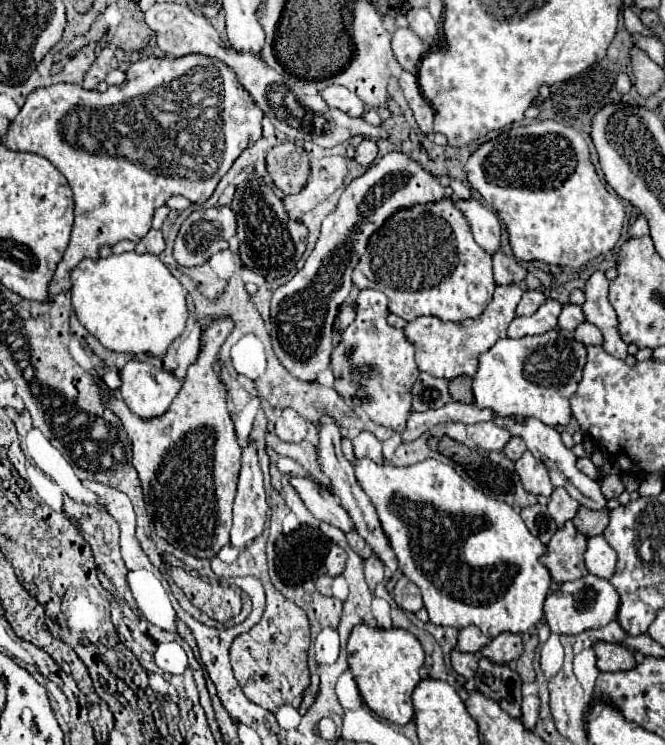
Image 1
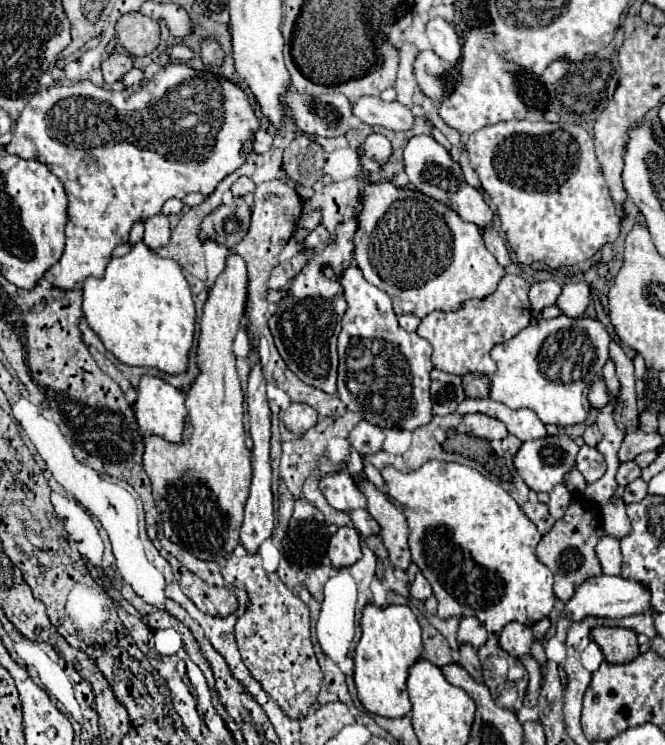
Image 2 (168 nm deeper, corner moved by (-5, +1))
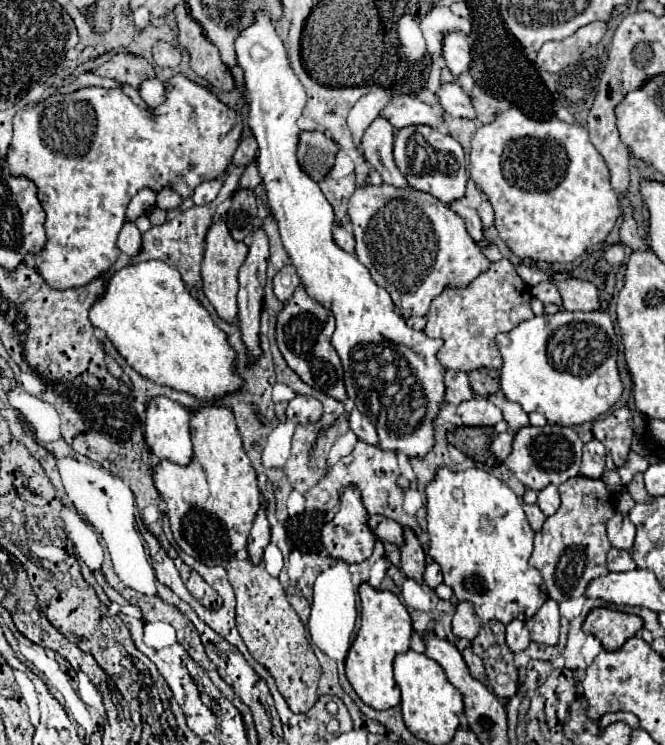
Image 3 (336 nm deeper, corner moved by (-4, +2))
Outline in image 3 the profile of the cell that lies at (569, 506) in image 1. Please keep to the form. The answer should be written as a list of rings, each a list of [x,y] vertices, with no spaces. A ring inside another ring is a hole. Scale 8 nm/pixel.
[[[548,485],[542,491],[538,491],[538,503],[536,503],[544,515],[554,515],[560,507],[560,495],[556,485]]]

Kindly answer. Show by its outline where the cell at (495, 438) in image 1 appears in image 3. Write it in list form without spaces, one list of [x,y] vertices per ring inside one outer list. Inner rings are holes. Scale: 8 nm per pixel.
[[[474,397],[474,399],[462,401],[458,405],[458,415],[462,417],[462,423],[470,427],[496,425],[498,421],[502,421],[502,411],[486,397],[478,397],[478,399]]]

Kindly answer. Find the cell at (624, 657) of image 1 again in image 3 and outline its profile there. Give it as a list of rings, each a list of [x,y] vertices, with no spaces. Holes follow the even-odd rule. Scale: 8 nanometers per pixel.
[[[596,607],[584,619],[582,629],[586,633],[596,635],[602,641],[604,649],[616,651],[630,637],[634,637],[636,631],[642,629],[642,619],[638,615],[614,611],[614,609],[608,609],[608,607],[600,607],[600,609]]]

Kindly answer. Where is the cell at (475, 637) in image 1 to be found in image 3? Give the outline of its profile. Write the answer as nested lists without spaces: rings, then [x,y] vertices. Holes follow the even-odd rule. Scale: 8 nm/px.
[[[460,601],[456,605],[456,613],[454,613],[454,619],[452,619],[452,631],[456,637],[464,637],[468,641],[472,641],[480,629],[482,621],[480,617],[476,615],[474,607],[470,601]]]

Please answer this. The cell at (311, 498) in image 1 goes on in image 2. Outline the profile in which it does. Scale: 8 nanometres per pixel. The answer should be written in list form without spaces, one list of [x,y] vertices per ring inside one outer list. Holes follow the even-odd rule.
[[[349,510],[349,518],[355,526],[355,530],[359,530],[359,534],[371,536],[371,534],[379,534],[379,524],[369,516],[367,510]]]

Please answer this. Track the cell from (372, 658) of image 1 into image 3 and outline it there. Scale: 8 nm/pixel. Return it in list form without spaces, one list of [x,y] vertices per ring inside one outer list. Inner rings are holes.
[[[362,583],[358,595],[362,607],[360,629],[346,657],[346,677],[366,705],[382,711],[398,705],[400,701],[400,691],[396,689],[396,681],[392,673],[392,659],[394,655],[410,649],[410,637],[414,631],[412,619],[408,615],[406,605],[392,591],[378,591],[368,583]]]

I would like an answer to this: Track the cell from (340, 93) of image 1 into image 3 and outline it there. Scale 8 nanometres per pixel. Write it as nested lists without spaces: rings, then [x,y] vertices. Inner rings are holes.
[[[394,95],[380,115],[384,115],[396,129],[412,123],[428,123],[432,127],[442,123],[442,113],[412,95]]]

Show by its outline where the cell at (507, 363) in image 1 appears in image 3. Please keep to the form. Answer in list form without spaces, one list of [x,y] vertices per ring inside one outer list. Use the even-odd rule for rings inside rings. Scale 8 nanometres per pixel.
[[[558,311],[554,315],[538,315],[528,321],[522,321],[508,333],[498,335],[498,349],[504,359],[500,373],[500,389],[502,393],[520,403],[526,413],[542,413],[548,423],[560,425],[582,425],[596,421],[602,417],[620,397],[622,397],[622,381],[618,375],[616,355],[618,355],[618,339],[614,333],[612,319],[606,311]]]

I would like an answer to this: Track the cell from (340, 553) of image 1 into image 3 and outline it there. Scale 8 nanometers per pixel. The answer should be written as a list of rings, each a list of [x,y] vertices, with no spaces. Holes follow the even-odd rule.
[[[348,487],[344,489],[342,493],[342,499],[340,499],[340,509],[338,513],[334,515],[332,521],[328,521],[324,527],[322,527],[322,543],[324,547],[328,549],[330,557],[334,559],[342,559],[346,563],[362,563],[364,559],[368,559],[372,555],[372,549],[374,549],[374,543],[378,541],[378,537],[374,535],[372,527],[368,525],[368,511],[364,509],[362,505],[362,499],[360,499],[360,491],[356,491],[354,487]]]

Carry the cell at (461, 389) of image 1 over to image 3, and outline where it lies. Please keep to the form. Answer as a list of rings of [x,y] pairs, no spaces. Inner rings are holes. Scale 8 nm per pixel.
[[[474,369],[468,375],[470,375],[470,385],[476,395],[488,397],[498,391],[498,383],[500,383],[498,369]]]

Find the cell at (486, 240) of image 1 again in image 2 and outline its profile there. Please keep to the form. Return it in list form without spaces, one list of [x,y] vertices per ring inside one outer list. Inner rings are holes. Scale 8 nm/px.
[[[431,136],[411,138],[405,152],[403,152],[403,160],[405,160],[405,172],[409,176],[409,182],[417,190],[421,190],[423,194],[427,194],[427,196],[431,196],[443,204],[449,204],[449,208],[453,208],[465,222],[473,222],[481,230],[485,230],[493,224],[493,210],[489,208],[485,196],[477,188],[473,188],[465,182],[459,164]]]

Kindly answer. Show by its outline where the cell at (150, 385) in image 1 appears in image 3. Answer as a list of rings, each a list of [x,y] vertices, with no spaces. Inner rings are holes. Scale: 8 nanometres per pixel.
[[[168,397],[150,399],[146,407],[144,437],[158,459],[168,459],[176,465],[192,461],[190,441],[190,411]]]

